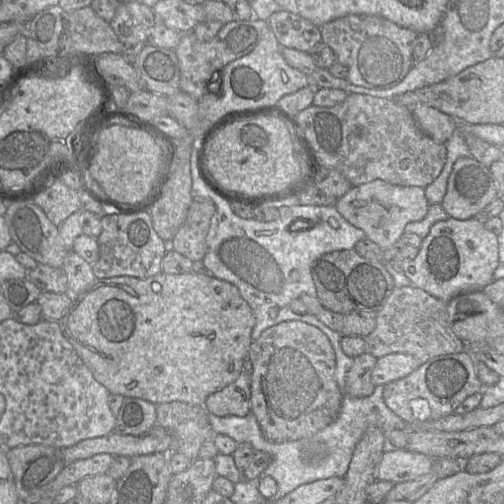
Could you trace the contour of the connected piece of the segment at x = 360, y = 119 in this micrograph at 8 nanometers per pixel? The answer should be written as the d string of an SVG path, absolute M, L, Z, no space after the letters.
M350 94L334 107L311 105L295 117L313 149L319 170L339 171L352 187L381 179L394 185L426 188L440 175L446 162L446 146L435 142L419 128L411 109L389 98Z

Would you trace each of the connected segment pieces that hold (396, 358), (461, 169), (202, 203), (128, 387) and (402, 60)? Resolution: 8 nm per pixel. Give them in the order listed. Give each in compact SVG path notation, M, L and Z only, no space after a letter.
M391 353L377 359L371 373L374 386L386 385L411 374L420 367L421 361L404 353Z
M472 155L460 157L449 175L441 210L449 219L471 219L498 196L490 168Z
M210 198L193 199L183 225L172 239L173 249L192 262L203 260L207 252L207 234L216 206Z
M160 272L148 278L118 276L97 279L85 290L73 295L73 304L60 321L64 336L70 341L93 377L111 394L125 398L140 398L155 405L169 402L183 402L189 405L203 406L207 397L234 382L247 361L249 347L252 343L251 332L255 324L253 312L242 299L238 289L229 282L215 278L212 274L189 272L167 274Z
M348 15L324 24L320 28L322 42L328 45L336 55L336 61L347 69L346 79L353 85L373 90L382 90L396 86L409 72L412 66L413 45L419 34L400 27L379 16Z

